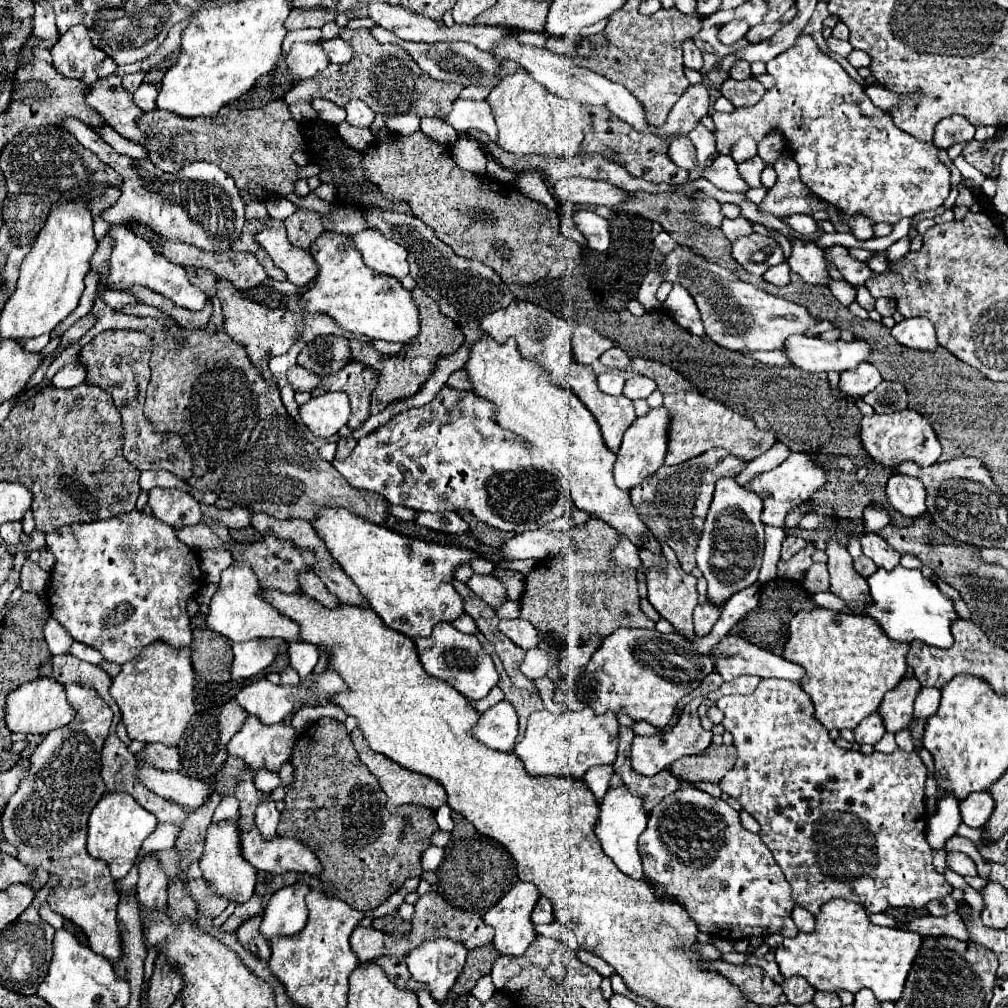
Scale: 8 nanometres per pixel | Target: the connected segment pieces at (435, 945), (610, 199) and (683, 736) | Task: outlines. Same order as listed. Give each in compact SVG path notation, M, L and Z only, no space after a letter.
M436 938L406 954L406 964L416 982L430 988L434 1000L444 1000L464 968L466 948L448 938Z
M568 178L558 180L554 184L554 192L560 196L560 200L572 202L572 204L602 204L602 206L614 206L628 198L628 192L616 188L610 182L598 182L588 178Z
M702 698L690 700L686 704L686 708L684 708L684 714L680 714L678 722L672 728L668 728L666 732L656 734L656 736L636 736L634 738L634 744L632 744L632 768L638 774L654 776L662 768L668 768L674 760L682 758L682 756L688 756L688 754L700 754L712 744L712 736L714 734L712 734L712 730L704 730L702 728L700 716L696 712L700 704L702 704Z

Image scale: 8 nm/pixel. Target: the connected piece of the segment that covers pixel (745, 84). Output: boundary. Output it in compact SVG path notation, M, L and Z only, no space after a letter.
M728 78L722 84L722 96L726 96L736 108L756 104L764 96L764 92L766 88L756 78L746 78L746 80Z

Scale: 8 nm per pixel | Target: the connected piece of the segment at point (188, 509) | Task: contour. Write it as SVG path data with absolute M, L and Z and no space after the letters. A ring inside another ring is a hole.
M152 488L148 492L148 506L156 520L172 528L194 526L202 518L200 504L188 492L174 488Z

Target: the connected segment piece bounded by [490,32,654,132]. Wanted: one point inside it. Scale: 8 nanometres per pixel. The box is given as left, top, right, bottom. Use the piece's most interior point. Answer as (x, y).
(560, 75)

